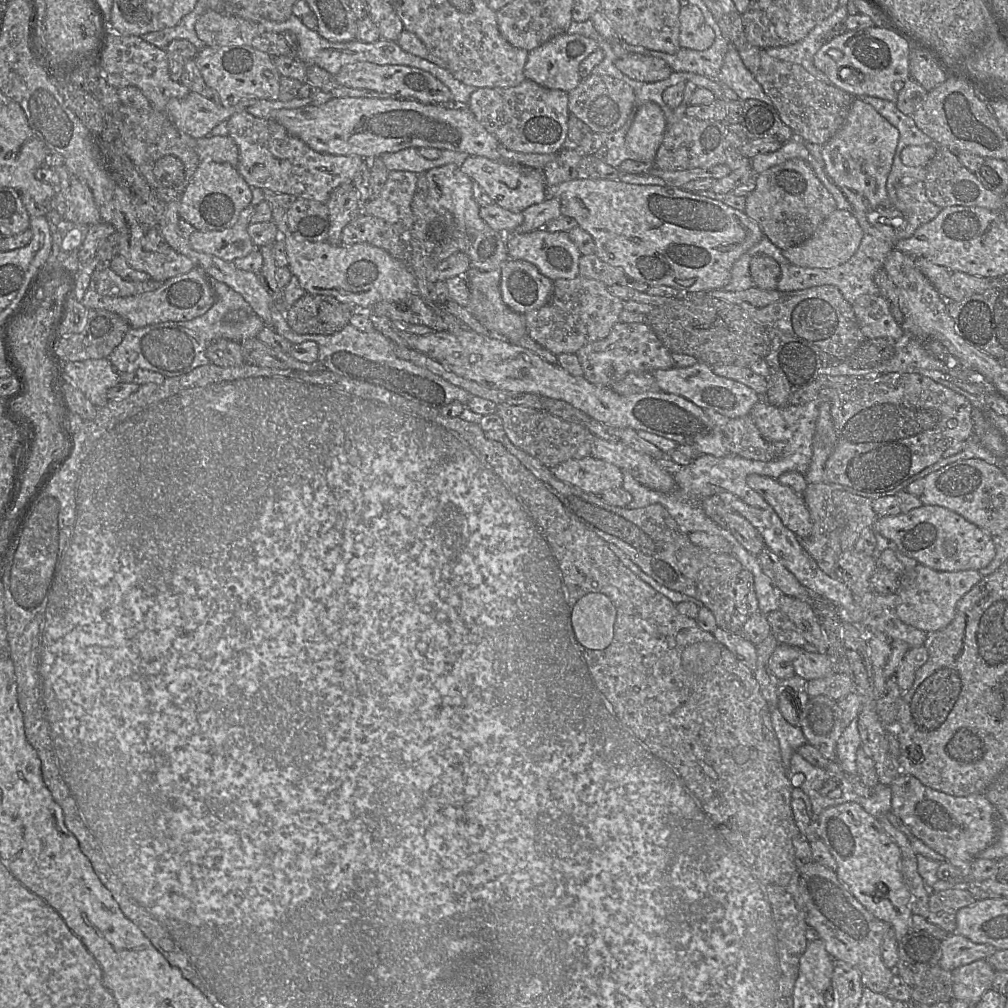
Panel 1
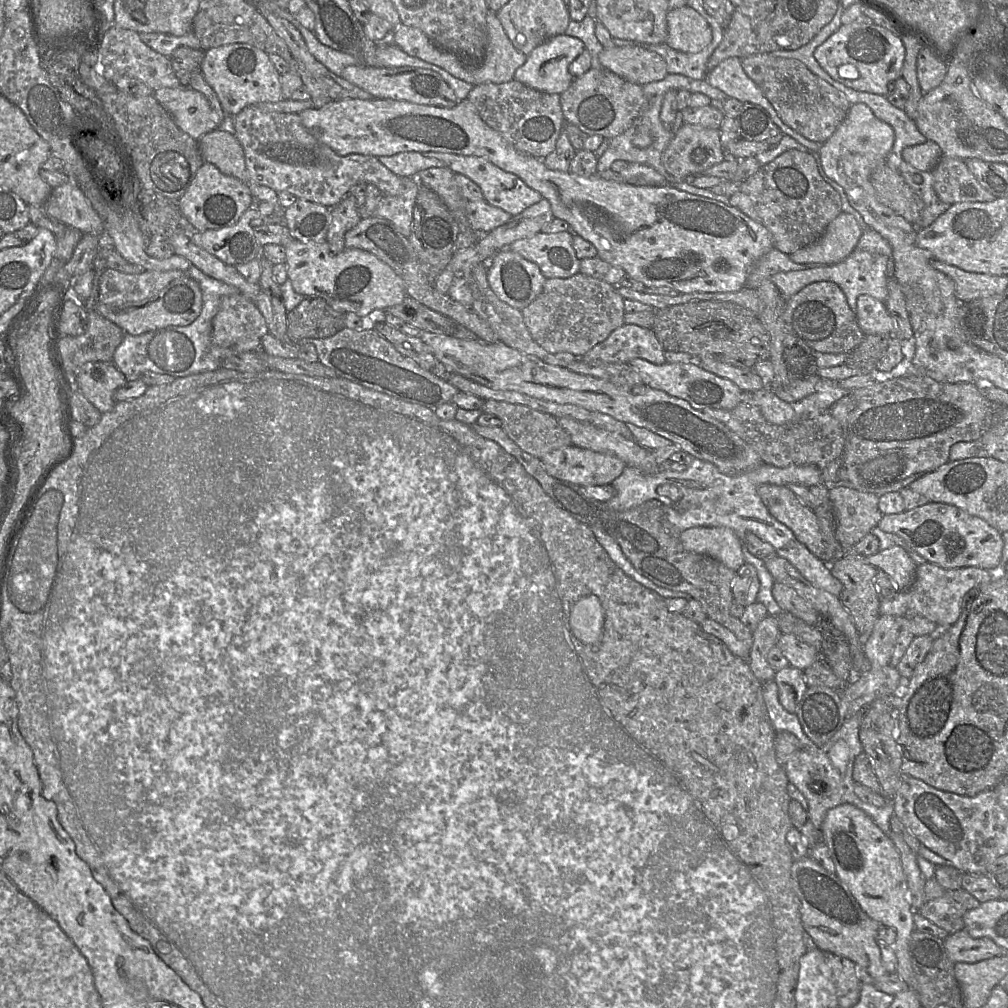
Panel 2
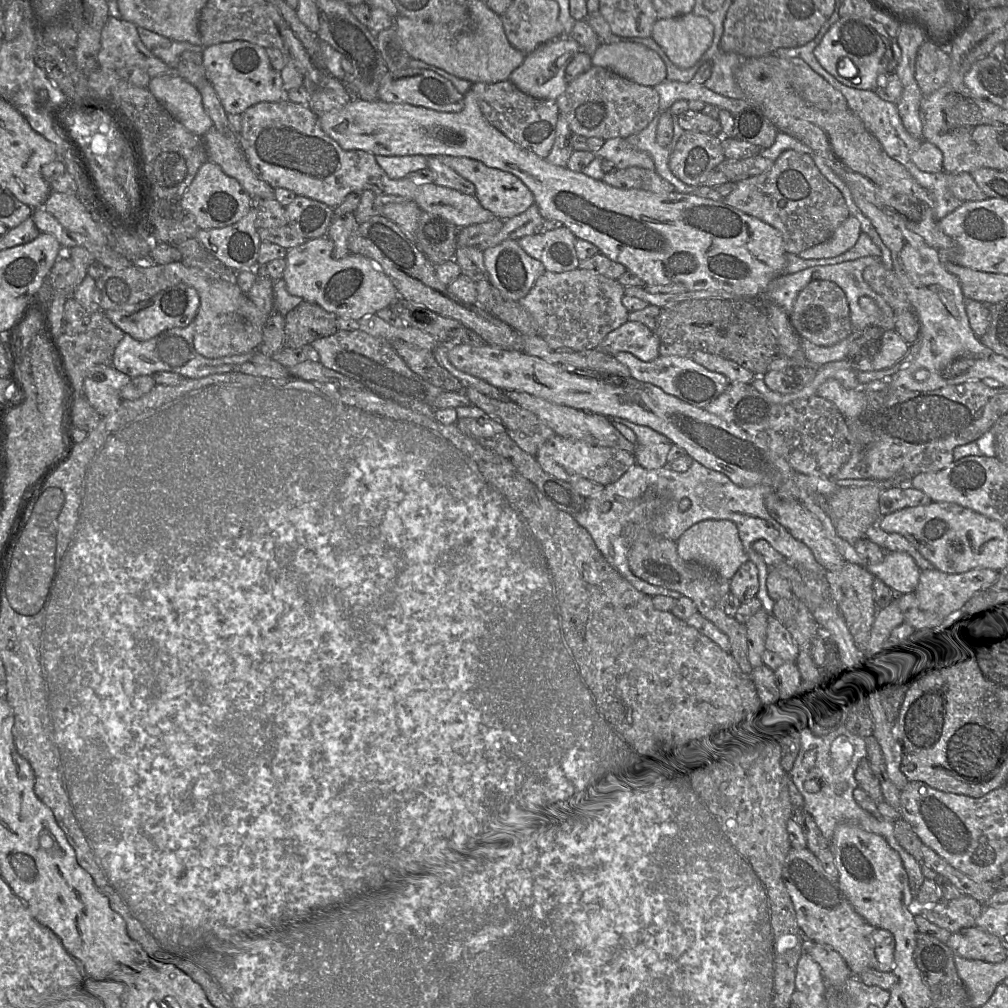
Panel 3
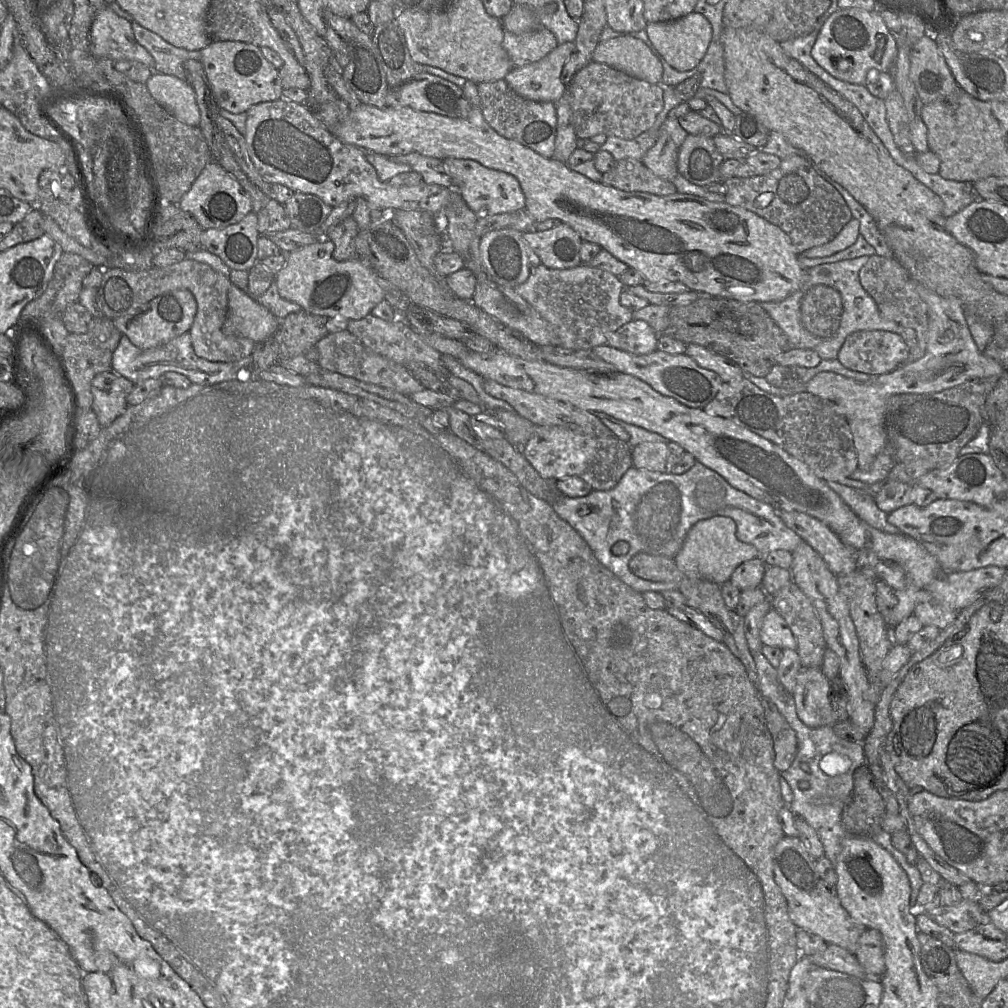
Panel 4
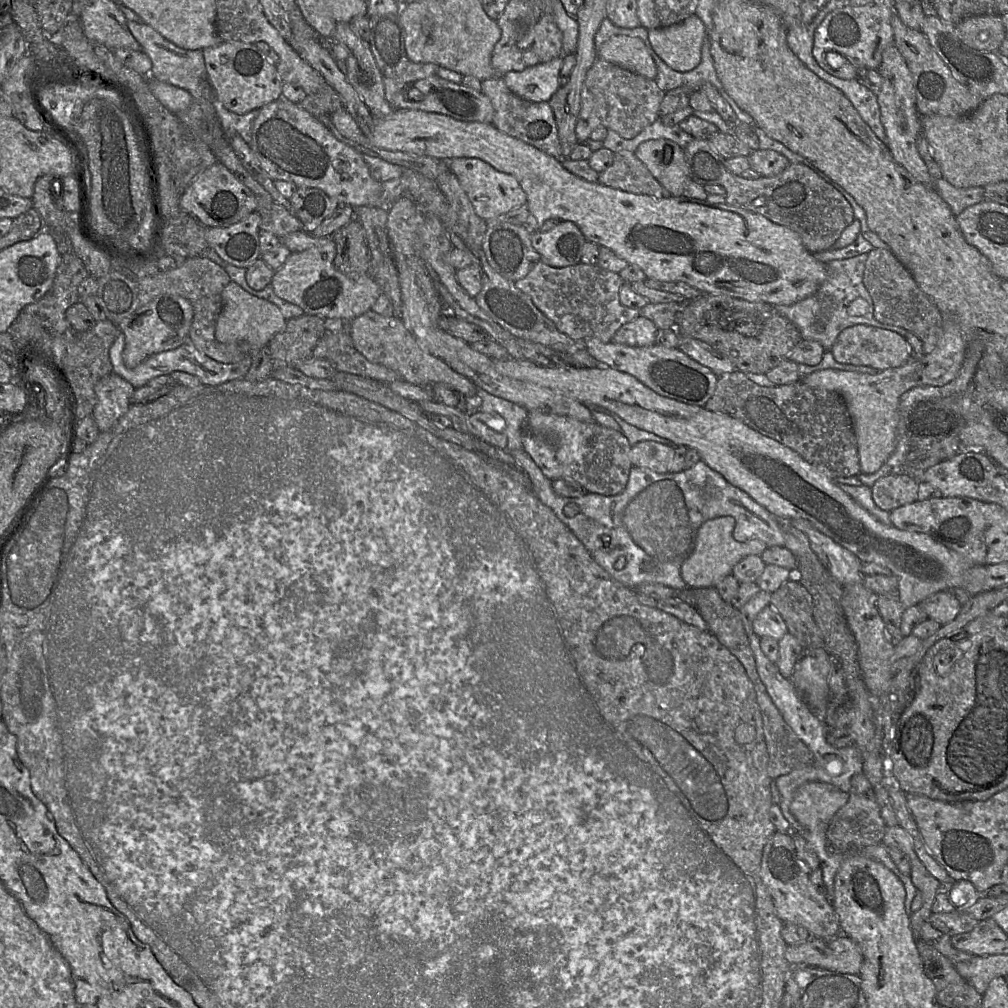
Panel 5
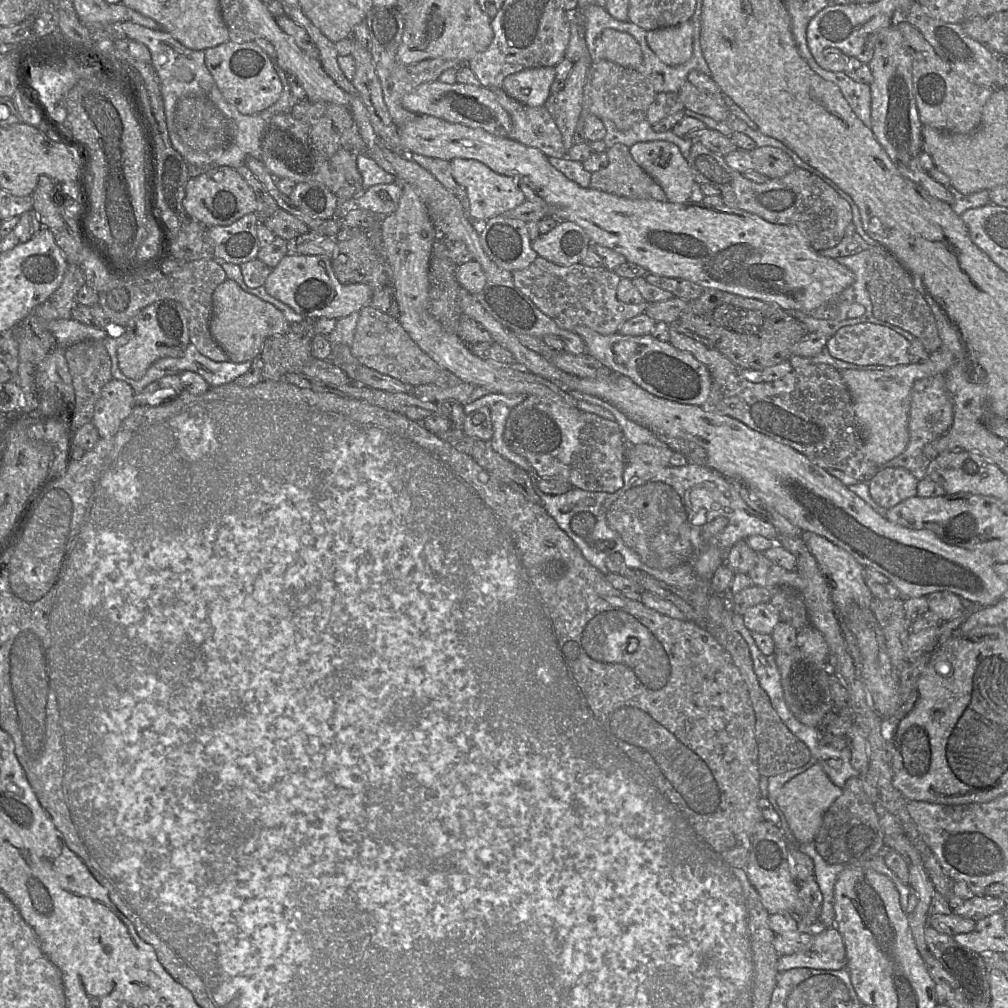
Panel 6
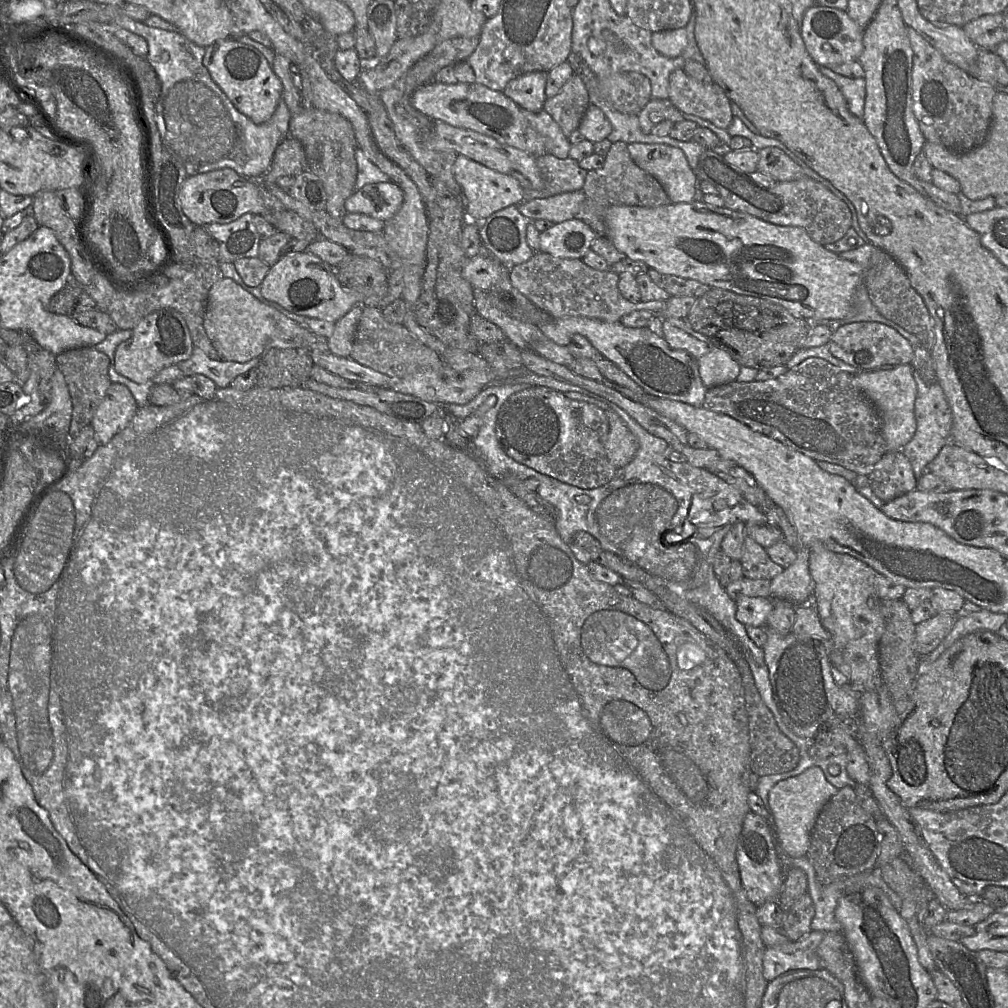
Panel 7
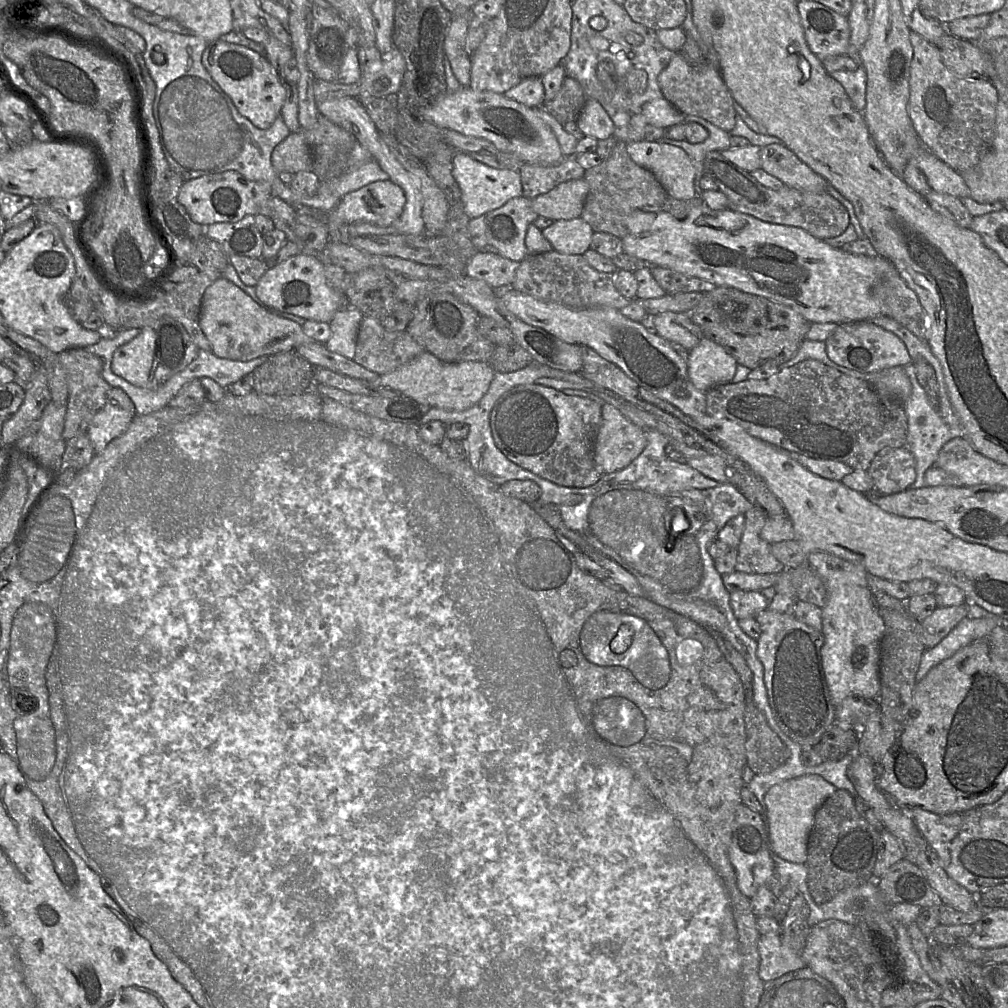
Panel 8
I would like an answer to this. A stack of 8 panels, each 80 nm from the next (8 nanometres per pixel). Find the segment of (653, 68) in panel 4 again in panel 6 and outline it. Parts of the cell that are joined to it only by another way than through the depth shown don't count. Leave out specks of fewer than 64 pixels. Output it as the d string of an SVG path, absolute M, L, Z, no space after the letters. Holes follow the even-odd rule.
M606 28L601 38L605 48L605 59L622 67L636 69L643 57L641 47L628 33Z

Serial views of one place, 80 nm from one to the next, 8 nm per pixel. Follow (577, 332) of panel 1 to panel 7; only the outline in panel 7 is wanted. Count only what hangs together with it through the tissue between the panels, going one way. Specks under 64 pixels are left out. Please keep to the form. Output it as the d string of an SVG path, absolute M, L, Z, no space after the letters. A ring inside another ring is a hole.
M535 252L526 262L510 268L510 281L514 288L535 306L552 318L581 316L605 322L619 322L633 311L645 310L660 315L666 301L630 302L618 289L619 275L613 271L600 271L587 266L579 258L558 258L545 252Z

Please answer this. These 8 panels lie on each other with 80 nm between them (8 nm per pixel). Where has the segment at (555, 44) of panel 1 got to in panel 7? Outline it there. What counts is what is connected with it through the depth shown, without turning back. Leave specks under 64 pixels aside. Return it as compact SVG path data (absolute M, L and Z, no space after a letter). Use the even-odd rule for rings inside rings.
M534 71L520 75L506 85L503 93L524 111L538 112L546 100L548 72Z

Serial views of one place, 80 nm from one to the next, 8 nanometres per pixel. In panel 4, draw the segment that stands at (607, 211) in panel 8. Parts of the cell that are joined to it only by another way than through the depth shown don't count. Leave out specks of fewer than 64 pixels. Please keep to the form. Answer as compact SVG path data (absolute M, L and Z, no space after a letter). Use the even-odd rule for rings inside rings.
M626 158L602 175L602 183L623 191L647 192L667 196L677 192L671 181L655 175L641 160Z

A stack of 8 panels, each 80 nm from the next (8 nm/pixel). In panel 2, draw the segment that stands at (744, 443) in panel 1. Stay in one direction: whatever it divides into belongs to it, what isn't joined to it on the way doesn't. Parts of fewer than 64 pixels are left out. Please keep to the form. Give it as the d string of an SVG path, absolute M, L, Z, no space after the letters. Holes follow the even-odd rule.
M743 392L739 403L732 410L706 408L702 411L725 423L751 445L764 464L776 467L815 465L822 470L827 464L840 458L843 452L844 429L830 409L793 424L774 425L765 420L753 394Z

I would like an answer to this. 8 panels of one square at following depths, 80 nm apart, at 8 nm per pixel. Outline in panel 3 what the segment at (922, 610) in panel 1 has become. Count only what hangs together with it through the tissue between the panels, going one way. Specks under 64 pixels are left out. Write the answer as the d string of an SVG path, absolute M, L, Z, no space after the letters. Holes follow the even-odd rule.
M938 569L921 570L919 583L913 592L918 600L919 608L923 611L954 618L978 592L986 591L998 579L999 572L992 569L973 569L960 574L947 574Z

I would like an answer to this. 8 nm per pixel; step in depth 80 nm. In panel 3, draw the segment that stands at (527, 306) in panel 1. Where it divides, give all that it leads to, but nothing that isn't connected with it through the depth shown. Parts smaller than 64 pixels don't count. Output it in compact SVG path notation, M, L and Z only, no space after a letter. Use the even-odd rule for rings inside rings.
M505 240L484 250L484 264L490 283L506 301L519 302L546 270L529 256L517 240Z

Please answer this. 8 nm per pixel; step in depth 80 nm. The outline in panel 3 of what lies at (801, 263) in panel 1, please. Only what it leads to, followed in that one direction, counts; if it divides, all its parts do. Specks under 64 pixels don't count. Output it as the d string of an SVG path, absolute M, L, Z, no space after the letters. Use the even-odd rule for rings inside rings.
M850 216L841 223L830 238L805 249L798 255L804 259L821 259L838 256L852 248L861 233L859 220Z

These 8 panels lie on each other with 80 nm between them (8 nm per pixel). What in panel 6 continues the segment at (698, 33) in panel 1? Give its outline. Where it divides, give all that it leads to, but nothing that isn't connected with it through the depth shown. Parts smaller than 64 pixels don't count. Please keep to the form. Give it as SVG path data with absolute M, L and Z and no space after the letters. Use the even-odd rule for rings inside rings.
M688 20L676 26L649 30L646 40L663 63L669 66L681 65L693 53L693 24Z

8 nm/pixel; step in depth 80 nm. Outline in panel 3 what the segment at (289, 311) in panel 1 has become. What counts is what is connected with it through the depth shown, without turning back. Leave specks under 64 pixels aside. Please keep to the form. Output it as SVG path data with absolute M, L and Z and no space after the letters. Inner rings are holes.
M302 301L284 316L284 347L310 345L338 331L337 316L317 304Z

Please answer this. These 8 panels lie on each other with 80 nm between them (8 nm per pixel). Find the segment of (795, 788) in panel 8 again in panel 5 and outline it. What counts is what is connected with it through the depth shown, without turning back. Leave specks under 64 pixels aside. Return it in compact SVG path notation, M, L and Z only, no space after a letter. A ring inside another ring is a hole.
M807 782L794 793L790 804L790 812L796 821L806 830L814 830L820 824L828 824L834 814L849 799L849 793L842 792L834 786L823 782Z

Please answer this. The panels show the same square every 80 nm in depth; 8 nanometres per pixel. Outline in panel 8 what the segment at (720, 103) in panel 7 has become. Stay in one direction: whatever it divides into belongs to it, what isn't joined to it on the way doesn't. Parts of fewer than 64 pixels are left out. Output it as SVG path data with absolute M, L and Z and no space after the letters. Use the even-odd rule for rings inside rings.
M678 52L658 75L658 85L663 97L684 115L701 117L715 126L730 132L736 124L734 98L720 72L710 63L690 66Z

